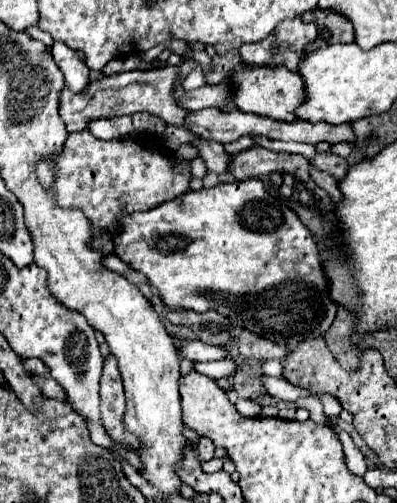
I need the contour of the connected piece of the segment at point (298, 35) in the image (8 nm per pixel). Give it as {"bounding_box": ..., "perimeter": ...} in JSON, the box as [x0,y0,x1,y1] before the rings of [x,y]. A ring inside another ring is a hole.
{"bounding_box":[239,16,315,72],"perimeter":[[[295,16],[279,22],[269,38],[241,46],[239,54],[245,66],[287,66],[291,72],[297,72],[307,56],[305,48],[315,38],[315,24],[307,24],[301,16]]]}

